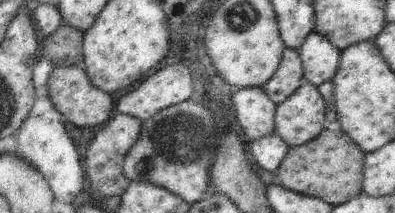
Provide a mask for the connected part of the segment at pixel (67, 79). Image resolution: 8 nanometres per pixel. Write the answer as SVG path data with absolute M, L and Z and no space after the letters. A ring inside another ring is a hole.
M54 67L47 85L52 104L65 121L78 128L94 128L110 120L110 112L114 108L112 96L94 86L83 67Z

